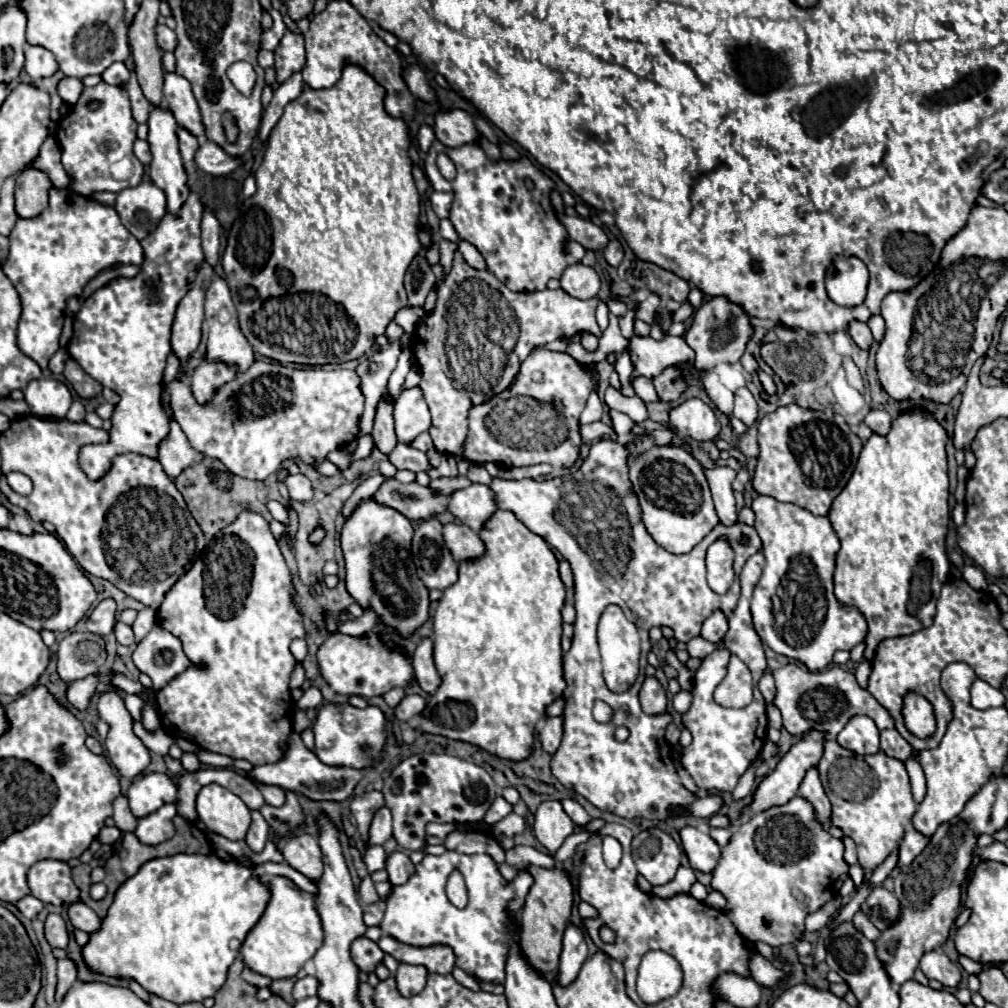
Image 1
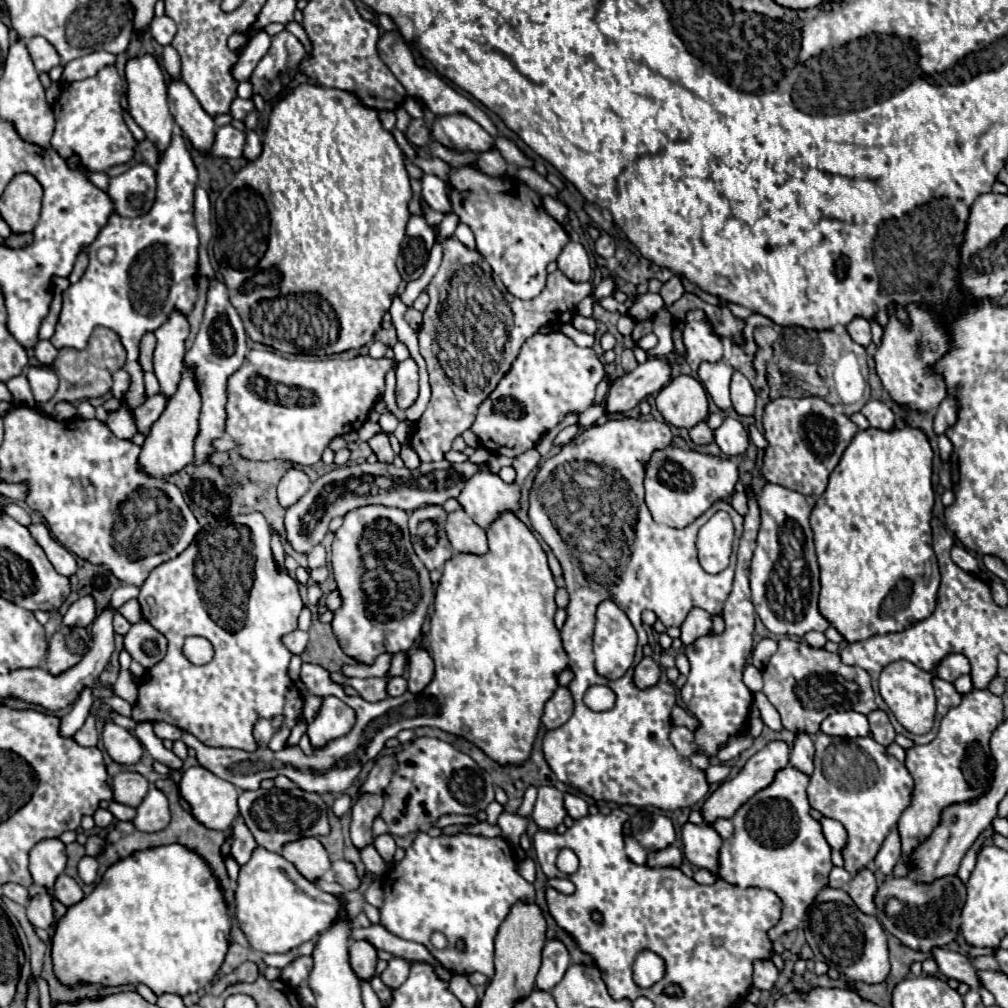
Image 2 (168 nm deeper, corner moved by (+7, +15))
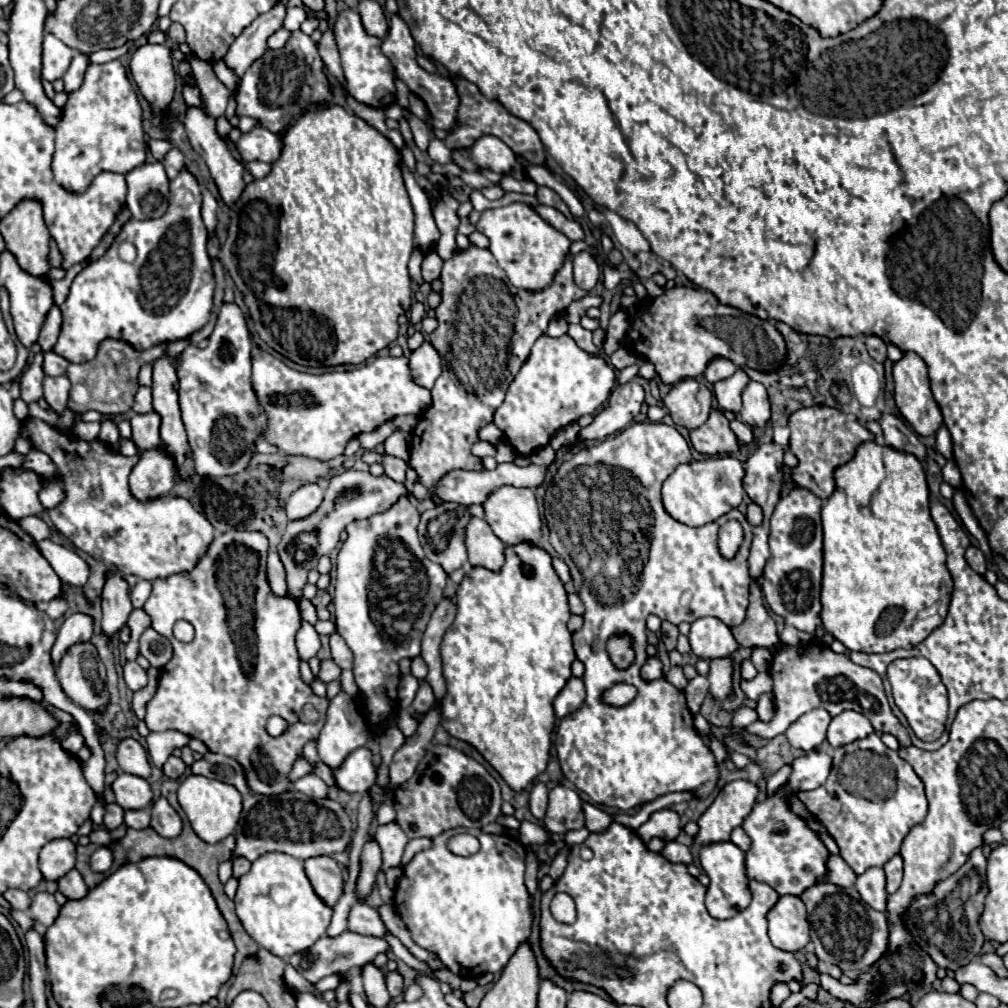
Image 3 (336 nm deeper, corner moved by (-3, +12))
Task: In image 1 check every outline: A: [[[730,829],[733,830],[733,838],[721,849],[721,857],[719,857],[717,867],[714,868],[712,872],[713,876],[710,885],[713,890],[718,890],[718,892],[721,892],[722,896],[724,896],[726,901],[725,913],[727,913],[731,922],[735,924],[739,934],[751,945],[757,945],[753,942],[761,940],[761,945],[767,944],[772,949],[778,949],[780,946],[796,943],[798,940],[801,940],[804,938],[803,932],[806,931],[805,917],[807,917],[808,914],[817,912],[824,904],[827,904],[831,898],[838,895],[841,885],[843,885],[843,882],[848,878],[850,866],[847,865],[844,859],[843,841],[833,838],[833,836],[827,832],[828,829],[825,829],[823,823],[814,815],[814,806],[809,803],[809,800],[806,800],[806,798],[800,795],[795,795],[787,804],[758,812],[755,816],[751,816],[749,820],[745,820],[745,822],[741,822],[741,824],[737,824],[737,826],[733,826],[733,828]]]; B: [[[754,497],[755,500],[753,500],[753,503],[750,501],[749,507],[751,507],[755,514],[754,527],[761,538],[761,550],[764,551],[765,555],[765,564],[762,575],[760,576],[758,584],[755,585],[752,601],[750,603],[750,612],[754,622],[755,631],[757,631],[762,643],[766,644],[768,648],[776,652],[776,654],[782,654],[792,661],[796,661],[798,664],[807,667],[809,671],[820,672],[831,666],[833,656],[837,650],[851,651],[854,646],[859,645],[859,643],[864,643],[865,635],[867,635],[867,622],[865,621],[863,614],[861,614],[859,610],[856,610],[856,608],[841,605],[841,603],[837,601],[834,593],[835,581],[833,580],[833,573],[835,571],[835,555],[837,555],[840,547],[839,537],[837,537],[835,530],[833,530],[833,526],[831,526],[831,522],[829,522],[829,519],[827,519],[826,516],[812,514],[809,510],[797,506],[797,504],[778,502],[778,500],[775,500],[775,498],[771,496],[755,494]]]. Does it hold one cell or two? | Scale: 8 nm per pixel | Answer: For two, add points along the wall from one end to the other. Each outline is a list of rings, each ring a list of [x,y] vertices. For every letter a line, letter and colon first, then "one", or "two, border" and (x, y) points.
A: one
B: one

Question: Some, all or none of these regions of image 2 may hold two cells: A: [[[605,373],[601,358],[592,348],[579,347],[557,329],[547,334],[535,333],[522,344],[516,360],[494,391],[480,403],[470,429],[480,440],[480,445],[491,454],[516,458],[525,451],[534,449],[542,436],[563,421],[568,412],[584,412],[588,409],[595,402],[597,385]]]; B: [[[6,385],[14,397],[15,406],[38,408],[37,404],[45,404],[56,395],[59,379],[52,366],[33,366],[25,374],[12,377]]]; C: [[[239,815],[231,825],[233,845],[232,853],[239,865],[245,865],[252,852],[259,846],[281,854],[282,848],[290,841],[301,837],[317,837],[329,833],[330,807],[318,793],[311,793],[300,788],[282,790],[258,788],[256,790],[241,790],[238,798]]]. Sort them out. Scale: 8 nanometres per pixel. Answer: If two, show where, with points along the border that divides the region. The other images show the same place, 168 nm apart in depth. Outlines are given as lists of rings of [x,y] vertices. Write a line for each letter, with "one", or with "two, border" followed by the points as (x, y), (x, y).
A: one
B: two, border (25, 374), (32, 398), (36, 404)
C: two, border (239, 813), (249, 829), (259, 845)

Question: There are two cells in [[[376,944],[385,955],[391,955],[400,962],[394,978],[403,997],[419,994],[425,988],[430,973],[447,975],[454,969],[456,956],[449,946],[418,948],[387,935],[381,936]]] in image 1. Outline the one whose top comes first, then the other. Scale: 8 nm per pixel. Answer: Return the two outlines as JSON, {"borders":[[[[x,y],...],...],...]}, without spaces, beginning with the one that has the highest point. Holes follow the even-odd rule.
{"borders":[[[[383,935],[376,944],[385,955],[391,955],[397,962],[423,966],[428,974],[452,974],[456,956],[449,946],[437,945],[424,948],[407,946],[391,936]]],[[[399,963],[396,975],[394,975],[397,989],[403,997],[415,996],[425,988],[428,972],[423,966]]]]}

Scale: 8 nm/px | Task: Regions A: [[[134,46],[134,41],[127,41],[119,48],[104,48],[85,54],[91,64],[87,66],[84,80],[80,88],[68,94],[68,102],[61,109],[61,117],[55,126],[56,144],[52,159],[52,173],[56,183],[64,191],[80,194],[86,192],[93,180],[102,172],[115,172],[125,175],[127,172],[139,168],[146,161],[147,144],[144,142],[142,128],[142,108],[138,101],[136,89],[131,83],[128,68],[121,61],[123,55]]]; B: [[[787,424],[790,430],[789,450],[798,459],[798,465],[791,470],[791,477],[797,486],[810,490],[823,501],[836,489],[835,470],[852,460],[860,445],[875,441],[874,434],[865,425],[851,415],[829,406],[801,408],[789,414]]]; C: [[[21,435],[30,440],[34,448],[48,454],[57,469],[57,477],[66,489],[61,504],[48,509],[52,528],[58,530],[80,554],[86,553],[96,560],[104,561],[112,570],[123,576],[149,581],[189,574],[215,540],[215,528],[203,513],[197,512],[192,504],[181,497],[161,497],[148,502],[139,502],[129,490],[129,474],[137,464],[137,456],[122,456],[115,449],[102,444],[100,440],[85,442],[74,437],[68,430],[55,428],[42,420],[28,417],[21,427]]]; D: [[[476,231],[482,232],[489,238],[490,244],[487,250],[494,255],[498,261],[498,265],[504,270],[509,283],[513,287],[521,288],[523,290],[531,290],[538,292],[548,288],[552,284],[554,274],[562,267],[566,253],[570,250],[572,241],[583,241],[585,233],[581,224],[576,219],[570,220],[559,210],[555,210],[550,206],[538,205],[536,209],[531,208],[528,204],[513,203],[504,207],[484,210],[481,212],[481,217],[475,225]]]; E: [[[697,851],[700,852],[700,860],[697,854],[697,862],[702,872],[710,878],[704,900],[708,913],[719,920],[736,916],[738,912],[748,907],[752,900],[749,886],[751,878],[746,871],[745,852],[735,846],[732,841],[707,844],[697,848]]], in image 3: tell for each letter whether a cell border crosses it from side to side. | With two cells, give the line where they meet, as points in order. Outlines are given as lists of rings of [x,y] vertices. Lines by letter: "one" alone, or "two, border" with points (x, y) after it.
A: two, border (120, 59), (111, 59), (103, 63), (91, 63)
B: one
C: one
D: two, border (535, 209), (537, 213), (571, 241)
E: one

